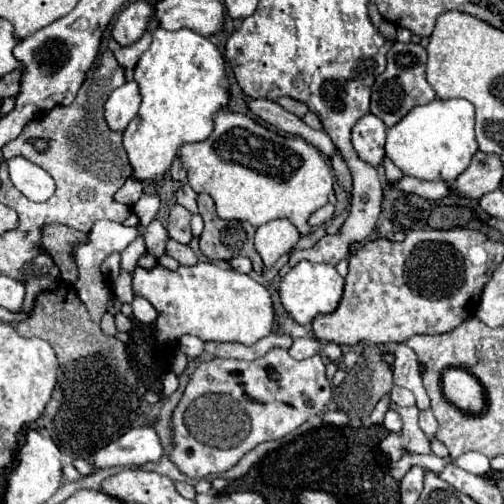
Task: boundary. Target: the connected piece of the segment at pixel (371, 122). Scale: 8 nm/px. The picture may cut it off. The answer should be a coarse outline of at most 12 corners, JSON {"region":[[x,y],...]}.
{"region":[[374,115],[352,127],[360,159],[378,167],[384,159],[386,127]]}

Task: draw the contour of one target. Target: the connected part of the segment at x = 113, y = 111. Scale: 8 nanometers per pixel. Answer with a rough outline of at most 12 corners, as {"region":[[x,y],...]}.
{"region":[[136,81],[114,89],[104,105],[112,131],[124,131],[136,117],[140,93]]}

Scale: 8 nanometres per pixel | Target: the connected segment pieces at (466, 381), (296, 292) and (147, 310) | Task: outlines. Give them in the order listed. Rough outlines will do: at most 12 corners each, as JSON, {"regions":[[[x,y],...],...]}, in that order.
{"regions":[[[464,367],[442,373],[442,393],[464,413],[480,415],[486,395]],[[300,261],[280,283],[296,323],[338,309],[344,279],[334,265]],[[134,297],[132,309],[140,323],[156,319],[154,307],[144,297]]]}

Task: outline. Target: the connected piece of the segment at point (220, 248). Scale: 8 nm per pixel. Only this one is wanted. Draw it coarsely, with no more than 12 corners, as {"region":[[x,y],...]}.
{"region":[[198,195],[204,231],[200,251],[212,261],[244,255],[264,271],[256,227],[216,215],[214,199]]}

